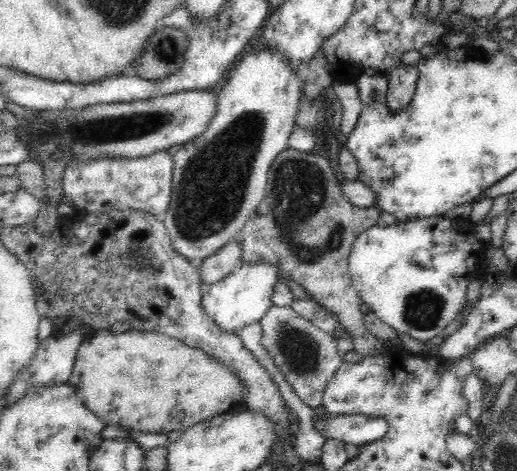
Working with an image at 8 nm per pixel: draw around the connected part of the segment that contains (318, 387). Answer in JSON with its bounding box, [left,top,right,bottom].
[259,305,343,409]

